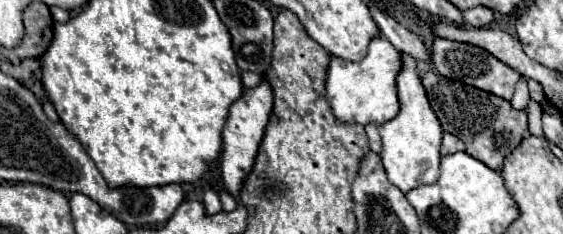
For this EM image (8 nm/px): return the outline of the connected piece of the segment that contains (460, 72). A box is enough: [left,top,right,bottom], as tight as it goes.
[431,38,521,100]

